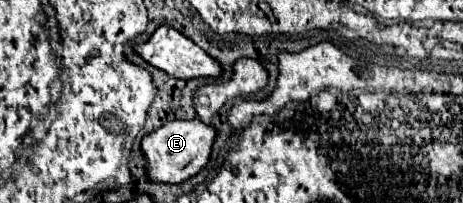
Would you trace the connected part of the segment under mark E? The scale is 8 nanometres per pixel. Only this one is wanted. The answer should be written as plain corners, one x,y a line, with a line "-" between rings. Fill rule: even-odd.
198,118
172,120
172,122
166,122
152,132
148,132
140,144
140,152
146,160
144,170
146,170
148,180
166,182
166,184
180,184
180,182
192,178
208,162
214,138
216,138
214,128
204,124
204,122
198,122

